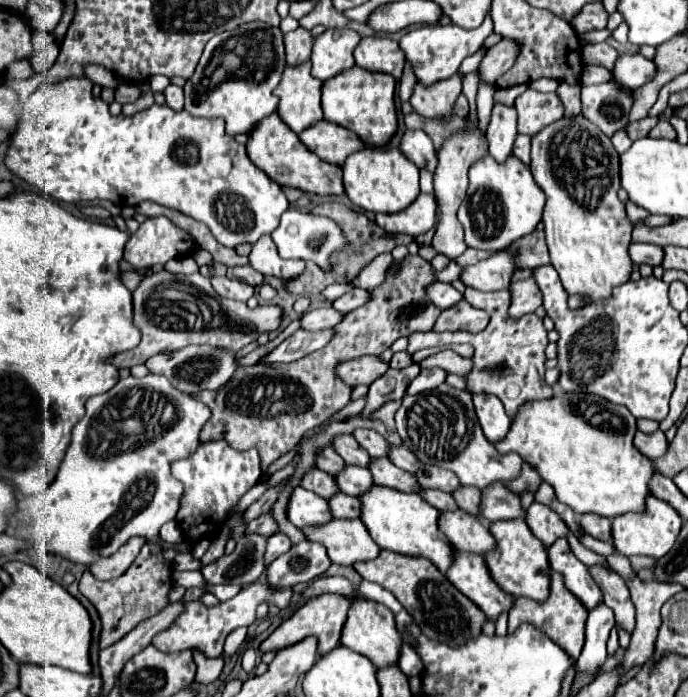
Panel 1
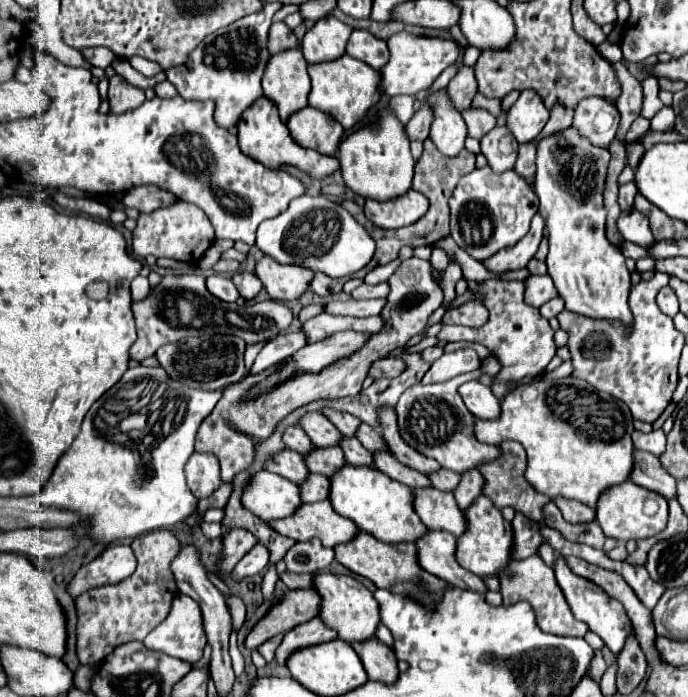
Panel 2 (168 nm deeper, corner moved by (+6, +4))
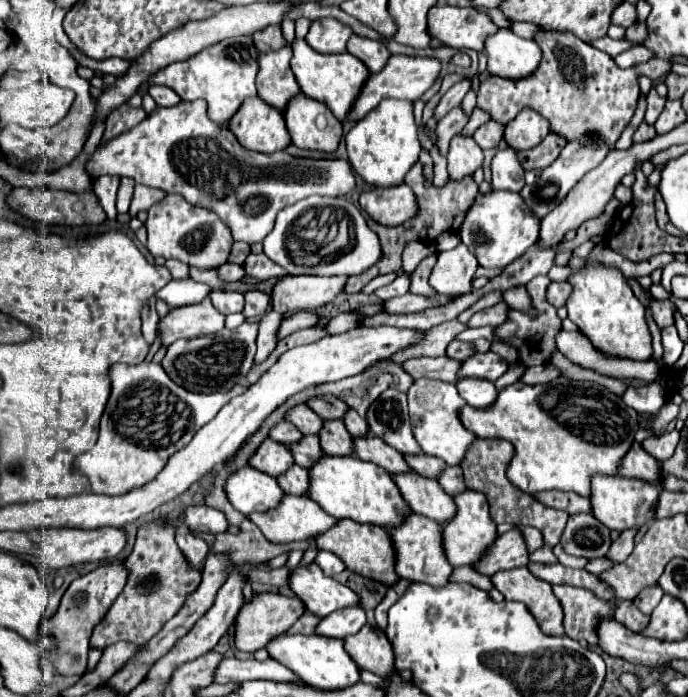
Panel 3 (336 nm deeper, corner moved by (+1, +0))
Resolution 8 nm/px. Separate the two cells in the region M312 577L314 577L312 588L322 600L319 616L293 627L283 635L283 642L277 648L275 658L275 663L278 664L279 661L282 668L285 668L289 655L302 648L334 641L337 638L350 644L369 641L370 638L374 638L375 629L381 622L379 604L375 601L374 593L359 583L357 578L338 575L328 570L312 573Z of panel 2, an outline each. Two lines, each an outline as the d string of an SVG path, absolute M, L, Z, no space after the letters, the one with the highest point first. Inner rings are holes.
M321 570L312 573L314 586L312 587L321 597L322 603L319 618L325 625L335 630L339 639L346 643L366 642L374 638L375 629L381 622L379 604L375 601L374 593L365 585L357 581L357 578L348 575L338 575L335 572Z
M319 616L301 623L298 627L293 627L283 636L283 642L277 648L275 658L275 663L278 664L279 661L282 668L285 668L289 655L292 653L338 638L336 631L325 625Z

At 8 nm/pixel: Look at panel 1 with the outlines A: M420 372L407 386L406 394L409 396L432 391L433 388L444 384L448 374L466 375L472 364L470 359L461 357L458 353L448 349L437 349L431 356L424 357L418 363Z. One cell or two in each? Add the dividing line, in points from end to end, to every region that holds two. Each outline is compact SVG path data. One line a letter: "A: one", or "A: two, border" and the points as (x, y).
A: two, border (420, 370), (429, 367), (439, 367), (448, 373)

